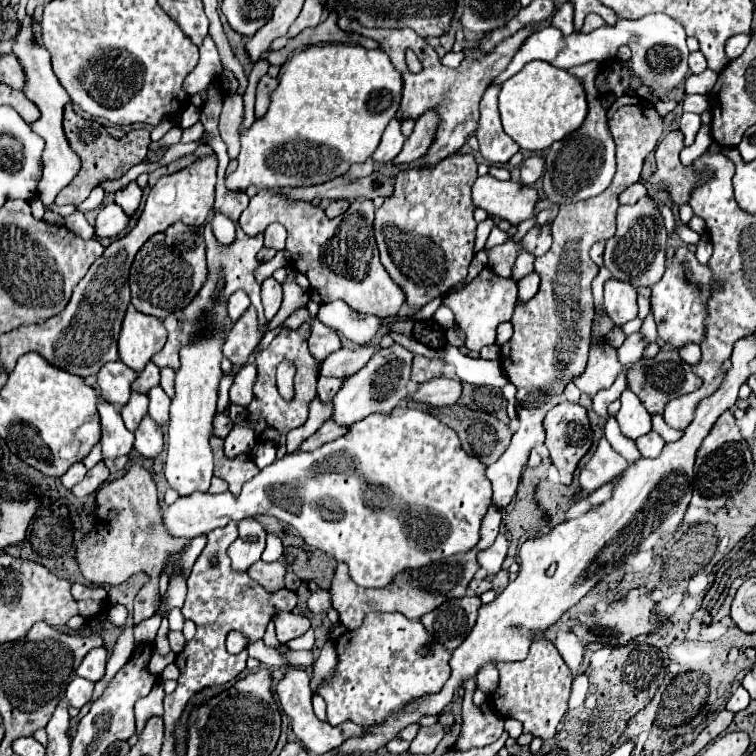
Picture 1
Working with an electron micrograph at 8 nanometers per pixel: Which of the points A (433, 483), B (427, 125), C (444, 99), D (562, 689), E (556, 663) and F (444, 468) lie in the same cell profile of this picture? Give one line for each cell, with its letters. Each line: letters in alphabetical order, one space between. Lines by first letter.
A F
B
C
D E

